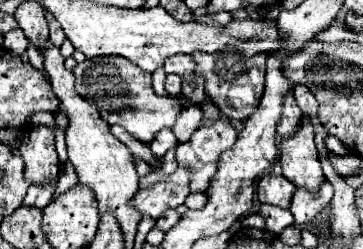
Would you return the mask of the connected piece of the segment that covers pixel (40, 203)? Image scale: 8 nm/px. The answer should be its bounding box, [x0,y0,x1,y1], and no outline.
[22,184,56,210]

